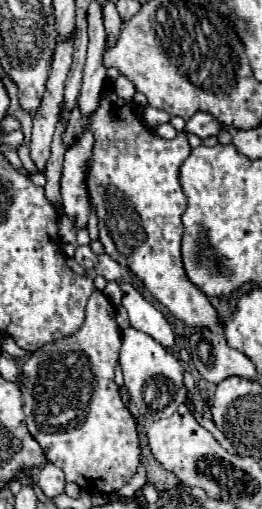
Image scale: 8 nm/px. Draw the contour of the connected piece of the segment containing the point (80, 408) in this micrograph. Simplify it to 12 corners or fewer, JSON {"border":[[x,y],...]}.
{"border":[[102,291],[76,335],[22,367],[30,435],[68,483],[116,493],[140,467]]}

